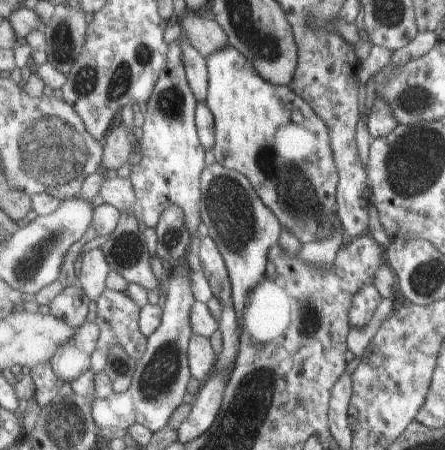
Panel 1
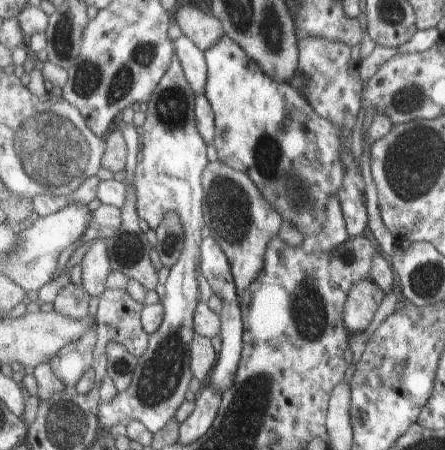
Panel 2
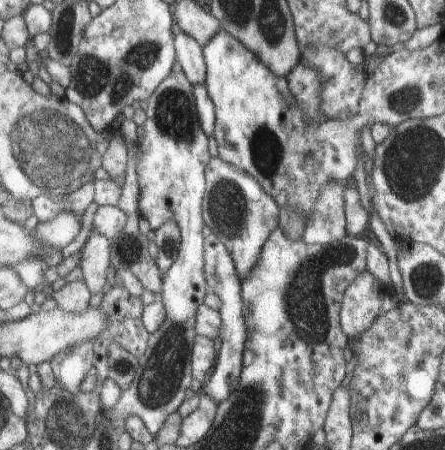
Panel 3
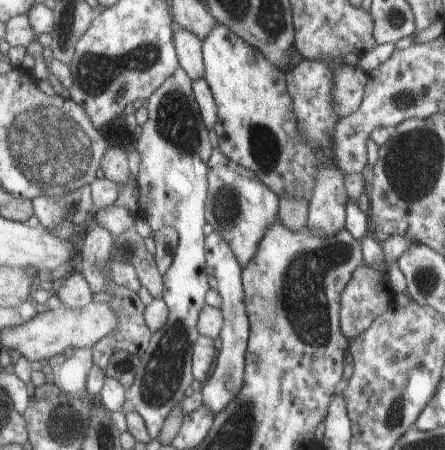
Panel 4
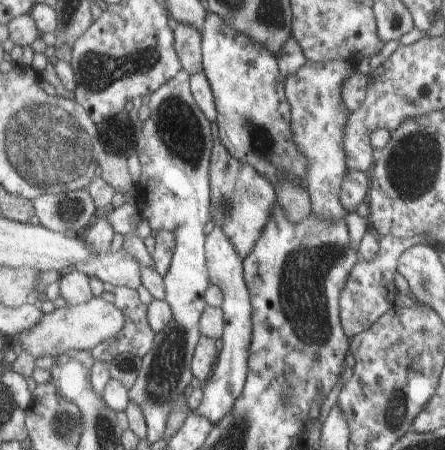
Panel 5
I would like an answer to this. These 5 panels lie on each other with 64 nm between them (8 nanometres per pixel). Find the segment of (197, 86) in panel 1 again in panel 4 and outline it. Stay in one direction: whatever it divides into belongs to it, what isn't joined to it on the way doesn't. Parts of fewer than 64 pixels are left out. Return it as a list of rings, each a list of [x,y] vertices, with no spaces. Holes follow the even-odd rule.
[[[179,30],[175,32],[175,50],[179,56],[179,66],[189,74],[189,78],[201,80],[205,76],[205,62],[203,62],[203,40],[189,32],[189,30]]]

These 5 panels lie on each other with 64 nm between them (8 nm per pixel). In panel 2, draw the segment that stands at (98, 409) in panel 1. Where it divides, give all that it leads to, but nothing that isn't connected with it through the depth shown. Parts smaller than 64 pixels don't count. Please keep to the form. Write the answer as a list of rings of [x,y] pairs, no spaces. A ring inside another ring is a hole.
[[[173,56],[173,62],[165,76],[159,80],[159,86],[151,94],[145,110],[145,122],[141,126],[141,160],[135,166],[135,210],[139,218],[147,220],[151,230],[157,230],[167,212],[173,212],[185,230],[185,246],[181,258],[169,268],[163,294],[163,322],[149,336],[149,346],[143,356],[137,360],[133,372],[133,382],[125,392],[119,392],[111,402],[99,406],[101,428],[111,428],[115,424],[127,426],[129,422],[141,422],[149,432],[159,432],[185,402],[185,392],[189,390],[189,380],[193,378],[189,352],[191,340],[195,340],[193,316],[195,308],[201,302],[201,288],[197,278],[201,276],[201,228],[205,226],[203,206],[205,206],[205,188],[203,188],[203,170],[209,164],[207,160],[207,142],[197,130],[195,118],[197,94],[187,82],[181,62]]]

